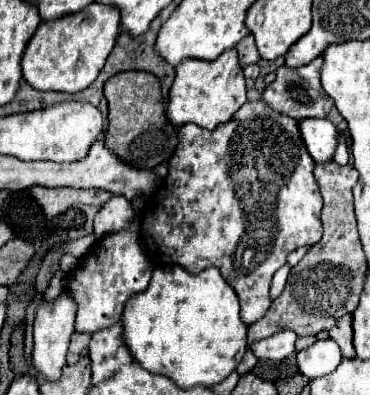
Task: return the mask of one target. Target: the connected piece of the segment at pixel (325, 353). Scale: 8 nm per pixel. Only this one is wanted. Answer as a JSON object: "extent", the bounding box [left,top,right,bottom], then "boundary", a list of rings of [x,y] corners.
{"extent":[298,339,342,379],"boundary":[[[332,339],[316,341],[308,349],[298,351],[298,369],[308,379],[316,379],[332,373],[340,361],[342,361],[340,347]]]}

